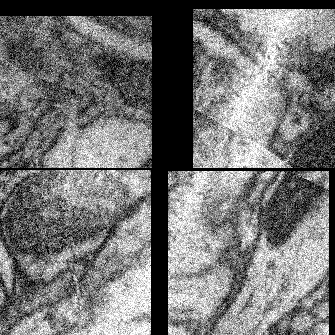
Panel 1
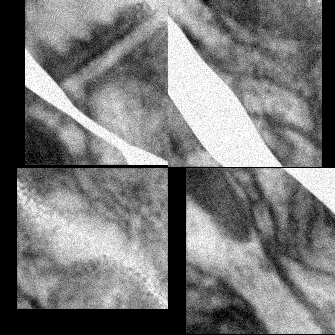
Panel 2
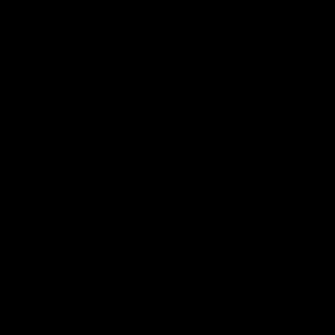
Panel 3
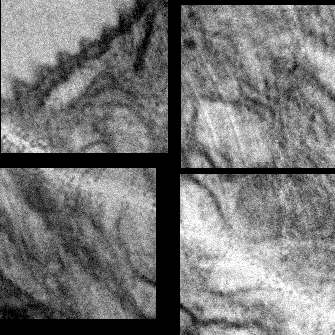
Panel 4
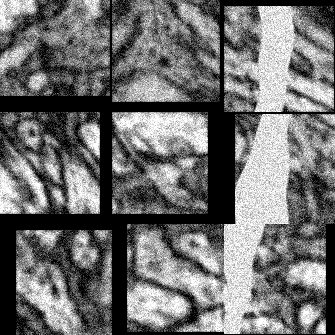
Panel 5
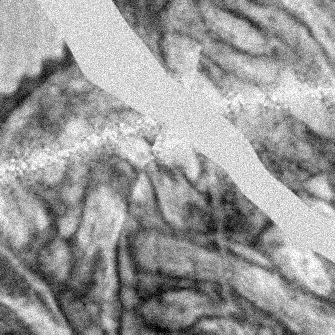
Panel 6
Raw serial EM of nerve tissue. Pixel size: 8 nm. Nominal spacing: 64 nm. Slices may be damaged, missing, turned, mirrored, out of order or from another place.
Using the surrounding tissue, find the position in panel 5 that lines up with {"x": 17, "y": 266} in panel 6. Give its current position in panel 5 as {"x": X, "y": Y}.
{"x": 38, "y": 251}

